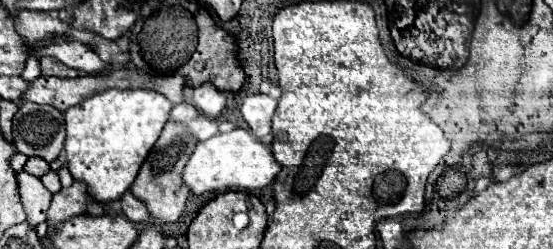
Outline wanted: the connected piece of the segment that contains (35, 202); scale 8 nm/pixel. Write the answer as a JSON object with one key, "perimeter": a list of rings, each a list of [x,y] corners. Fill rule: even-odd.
{"perimeter":[[[21,171],[17,175],[17,181],[19,181],[21,203],[27,213],[27,223],[35,229],[39,223],[45,221],[45,213],[51,203],[51,193],[43,187],[41,179],[37,179],[25,171]]]}

